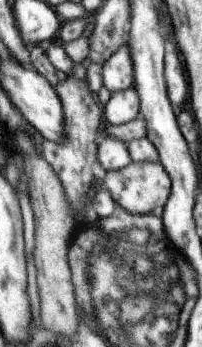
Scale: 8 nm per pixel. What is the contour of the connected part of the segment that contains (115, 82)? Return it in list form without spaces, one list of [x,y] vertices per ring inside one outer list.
[[[122,44],[101,65],[103,86],[114,93],[133,85],[132,60],[128,44]]]

